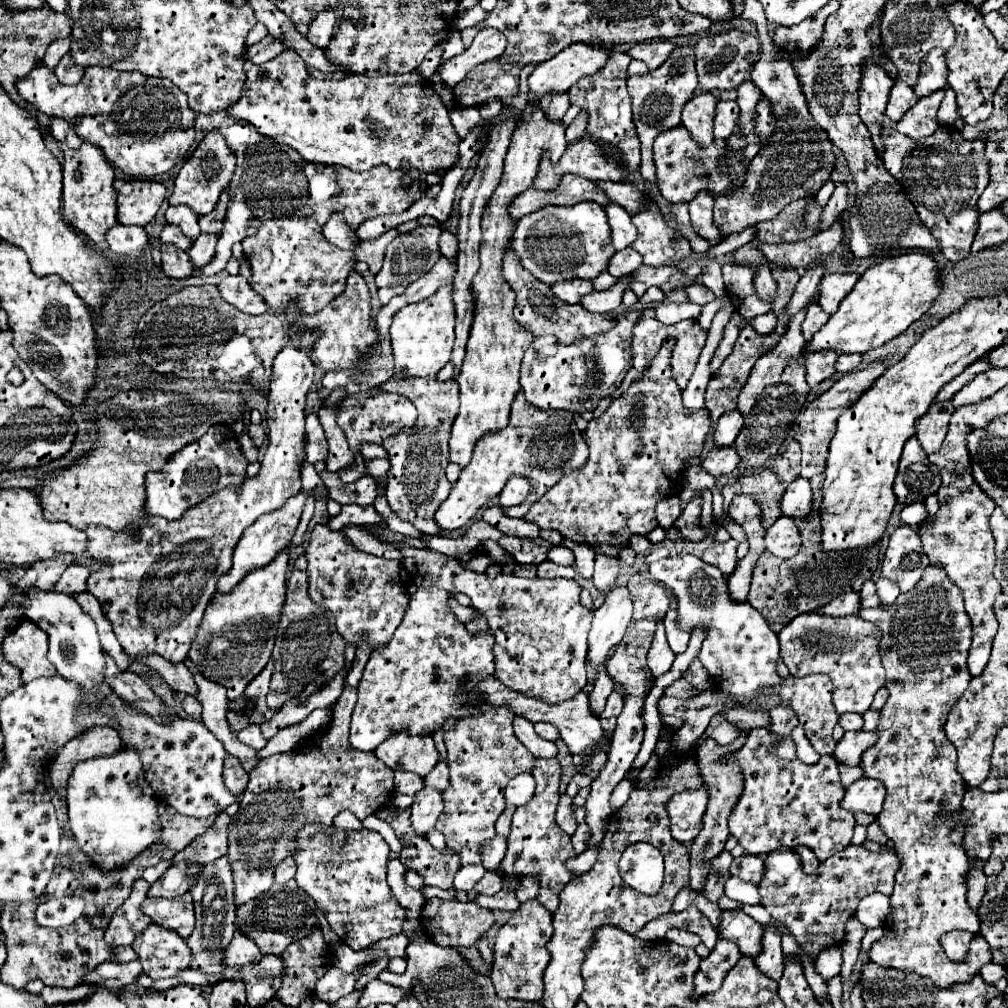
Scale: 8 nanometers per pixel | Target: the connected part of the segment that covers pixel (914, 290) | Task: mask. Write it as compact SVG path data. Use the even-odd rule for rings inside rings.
M906 251L898 257L884 259L866 269L852 293L840 303L830 321L808 343L806 353L832 349L836 353L866 353L888 343L918 321L936 301L942 289L940 269L932 255L924 251Z

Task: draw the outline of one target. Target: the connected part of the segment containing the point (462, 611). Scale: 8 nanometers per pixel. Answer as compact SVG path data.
M450 595L448 605L450 605L450 609L456 613L456 617L458 617L462 623L468 623L468 621L472 619L472 615L474 615L474 609L472 609L472 607L464 607L464 605L460 605L460 603L456 603L454 595Z

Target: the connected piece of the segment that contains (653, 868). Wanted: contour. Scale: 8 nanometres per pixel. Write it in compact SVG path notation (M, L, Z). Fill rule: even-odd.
M648 843L628 847L620 859L620 875L626 885L644 895L656 895L664 883L664 863L660 851Z

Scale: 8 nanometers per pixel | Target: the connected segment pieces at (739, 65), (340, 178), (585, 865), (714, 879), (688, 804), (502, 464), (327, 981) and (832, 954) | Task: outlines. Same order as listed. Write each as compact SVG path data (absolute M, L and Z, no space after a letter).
M732 29L728 33L702 37L694 45L694 53L696 53L696 71L698 71L700 87L704 91L714 91L714 89L726 91L740 87L748 79L752 65L760 55L760 41L754 35Z
M218 111L216 115L196 115L196 131L210 133L218 131L224 135L230 151L236 155L236 171L230 181L232 199L224 219L224 229L216 245L216 259L208 267L196 269L196 275L188 279L188 285L202 285L204 279L218 275L228 259L234 243L252 235L254 229L272 217L314 217L322 227L328 215L342 213L344 221L356 231L360 223L376 215L402 213L416 197L406 197L400 187L402 171L388 171L388 167L374 167L366 173L354 173L344 167L324 167L314 163L304 163L296 151L278 145L272 139L264 139L250 123L240 123L228 115L228 111Z
M600 845L592 847L592 849L586 849L584 853L580 853L580 855L578 855L578 859L570 859L570 861L568 861L568 869L570 869L570 871L574 871L576 875L590 871L590 869L592 869L592 865L596 863L598 847L600 847Z
M712 873L712 875L708 875L706 889L704 889L704 897L706 897L708 901L716 903L716 899L718 899L720 895L724 895L724 881L722 881L716 873Z
M700 787L696 791L682 791L672 797L668 803L670 823L672 823L672 835L680 843L688 843L696 839L702 827L702 815L706 811L708 795L706 787Z
M522 391L516 395L512 405L510 423L504 431L496 435L488 435L488 439L480 439L476 451L472 453L470 465L460 473L460 467L454 463L448 465L448 481L454 485L448 499L436 511L434 521L442 531L456 531L468 525L480 509L484 509L492 497L500 495L510 475L524 475L532 483L530 505L540 499L558 479L544 477L562 477L568 471L580 469L588 459L588 447L582 439L582 433L576 429L576 421L572 413L566 411L540 411L532 407Z
M330 967L324 975L324 979L320 979L320 983L316 983L316 997L326 1001L328 1005L336 1003L340 997L354 991L354 983L356 983L358 975L360 975L360 971L344 973L338 967Z
M830 947L822 953L818 953L816 961L814 961L814 969L816 973L822 975L824 981L840 975L840 965L842 965L842 951L840 947Z

